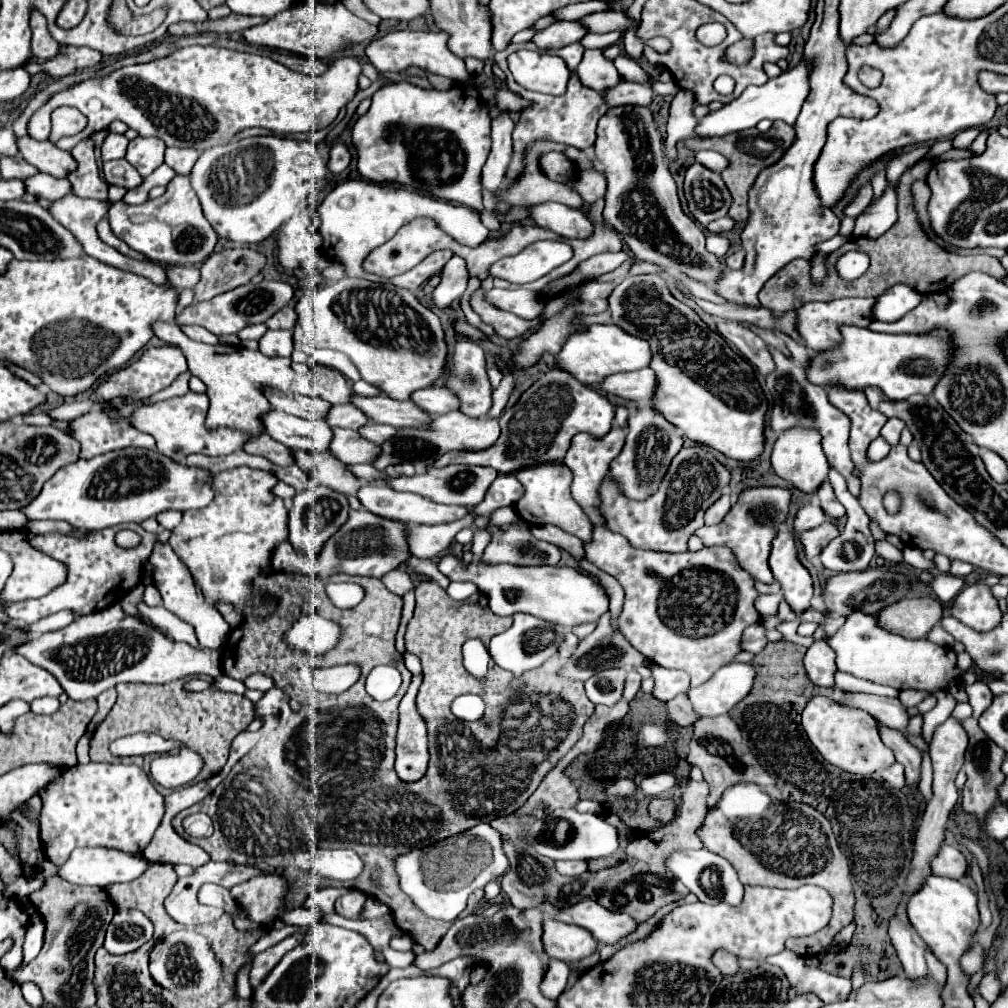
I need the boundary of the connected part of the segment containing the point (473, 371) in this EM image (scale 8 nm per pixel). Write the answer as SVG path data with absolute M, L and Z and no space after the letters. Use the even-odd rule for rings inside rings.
M458 340L454 346L454 352L448 360L446 366L446 374L444 374L444 388L448 388L450 392L456 394L456 398L460 400L460 412L472 418L480 418L484 416L490 406L492 406L492 386L486 374L486 356L484 350L472 342L472 340Z

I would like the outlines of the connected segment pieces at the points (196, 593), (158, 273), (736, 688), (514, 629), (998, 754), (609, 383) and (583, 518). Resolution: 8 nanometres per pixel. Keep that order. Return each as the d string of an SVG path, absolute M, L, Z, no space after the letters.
M169 544L154 546L150 555L150 562L154 564L154 586L160 590L164 598L164 608L182 618L184 622L194 626L196 634L202 634L202 646L204 648L222 648L228 642L230 636L230 626L222 618L222 614L206 602L202 590L198 590L198 584L194 584L192 574L186 570L186 564L180 562L177 554Z
M68 194L66 198L60 198L58 202L52 202L52 204L48 206L48 212L50 212L62 226L66 226L68 230L72 230L72 234L80 240L80 244L82 244L82 248L84 248L84 252L86 252L88 256L98 258L98 260L102 260L102 262L106 262L106 264L116 266L116 268L130 270L130 272L136 272L136 274L140 274L140 276L146 276L148 280L154 280L156 284L166 284L166 272L164 272L158 264L152 264L152 262L138 262L138 260L134 260L134 258L130 260L130 258L126 258L124 254L118 254L118 250L114 250L112 246L106 246L106 244L98 238L98 234L96 234L96 222L106 216L108 208L110 208L108 204L102 204L102 202L98 202L98 200L82 200L82 198L78 198L78 196Z
M728 664L728 666L718 668L708 682L700 684L698 688L690 688L688 698L690 698L698 718L700 716L702 718L720 716L720 714L726 714L730 708L734 708L752 690L752 682L754 682L754 668L750 664Z
M514 614L514 622L512 626L498 634L490 646L488 646L488 652L492 656L492 660L504 668L504 670L510 670L514 674L522 674L526 670L532 670L536 666L540 666L544 660L548 660L552 654L558 652L558 646L562 644L562 638L564 638L564 630L560 626L550 626L548 622L540 620L540 618L534 618L530 614Z
M970 716L970 718L962 720L962 726L970 738L970 746L966 750L966 762L964 762L964 772L966 772L968 780L966 780L964 790L962 790L962 808L966 812L976 814L976 818L982 818L998 802L996 788L1004 782L1004 774L1002 774L1000 766L1002 766L1006 752L1002 748L998 748L994 742L990 742L990 738L986 738L984 732L980 738L980 726L978 726L976 718Z
M642 368L636 372L620 372L606 376L598 390L604 394L614 394L624 400L632 400L636 404L648 404L656 388L656 378L650 368Z
M538 464L516 472L518 482L524 486L524 496L516 502L516 512L522 520L536 522L536 524L554 524L562 528L568 534L578 536L582 542L588 542L592 526L584 510L574 502L570 496L570 484L572 484L572 472L564 464Z

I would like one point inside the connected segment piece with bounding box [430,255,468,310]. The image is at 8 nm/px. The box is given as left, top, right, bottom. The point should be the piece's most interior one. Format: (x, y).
(454, 276)

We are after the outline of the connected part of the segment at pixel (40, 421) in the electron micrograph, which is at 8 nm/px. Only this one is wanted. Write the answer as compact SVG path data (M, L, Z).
M38 412L38 414L26 414L26 416L22 416L22 422L35 426L47 426L52 424L52 420L50 420L46 414L42 414L42 412Z

